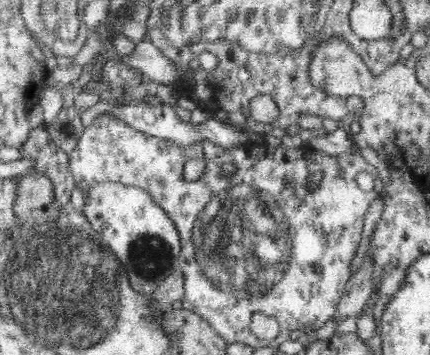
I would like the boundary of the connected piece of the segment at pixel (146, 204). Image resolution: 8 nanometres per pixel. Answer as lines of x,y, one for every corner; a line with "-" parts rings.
114,182
94,184
81,214
90,220
104,245
126,268
127,278
138,292
154,294
162,281
179,268
180,233
162,205
144,189

